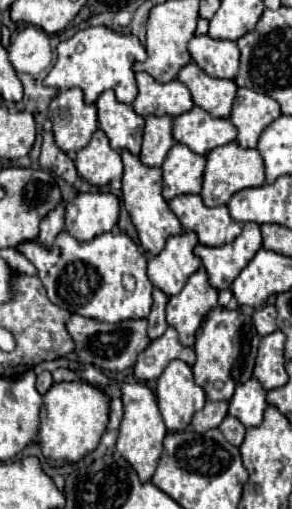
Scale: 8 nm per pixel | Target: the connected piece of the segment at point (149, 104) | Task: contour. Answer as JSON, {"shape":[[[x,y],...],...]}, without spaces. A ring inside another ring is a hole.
{"shape":[[[136,73],[138,83],[138,97],[132,103],[134,111],[142,117],[148,115],[170,115],[178,117],[194,107],[190,91],[180,81],[170,83],[156,83],[154,77],[148,73]]]}

